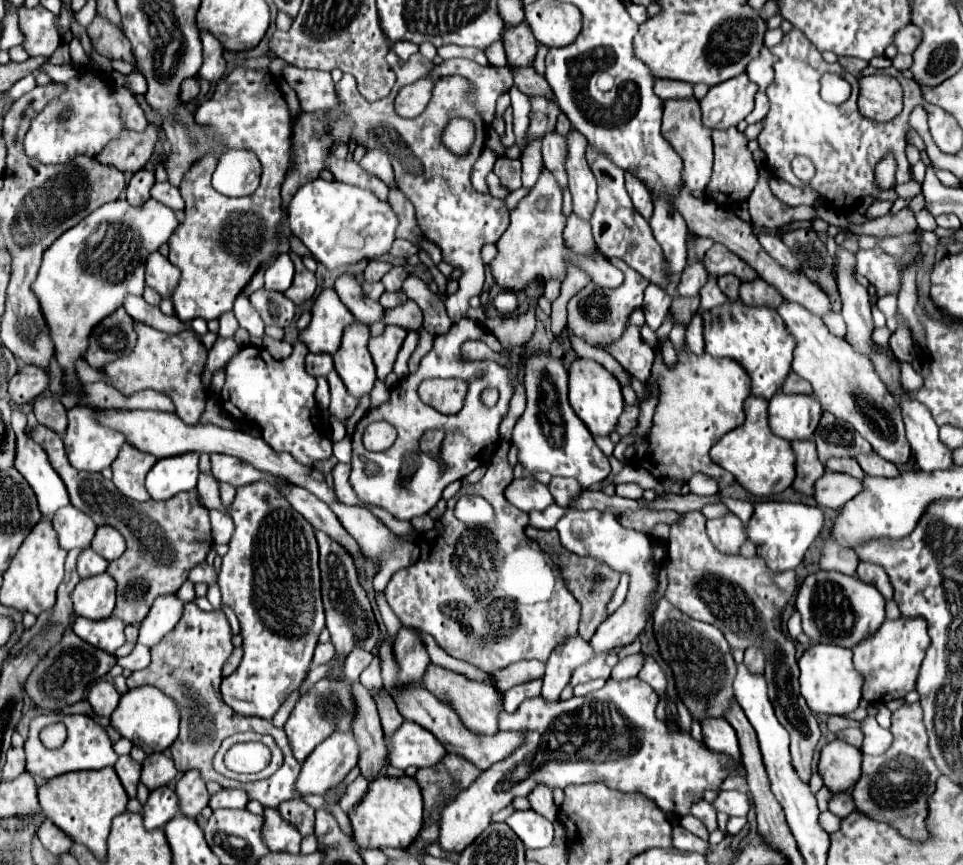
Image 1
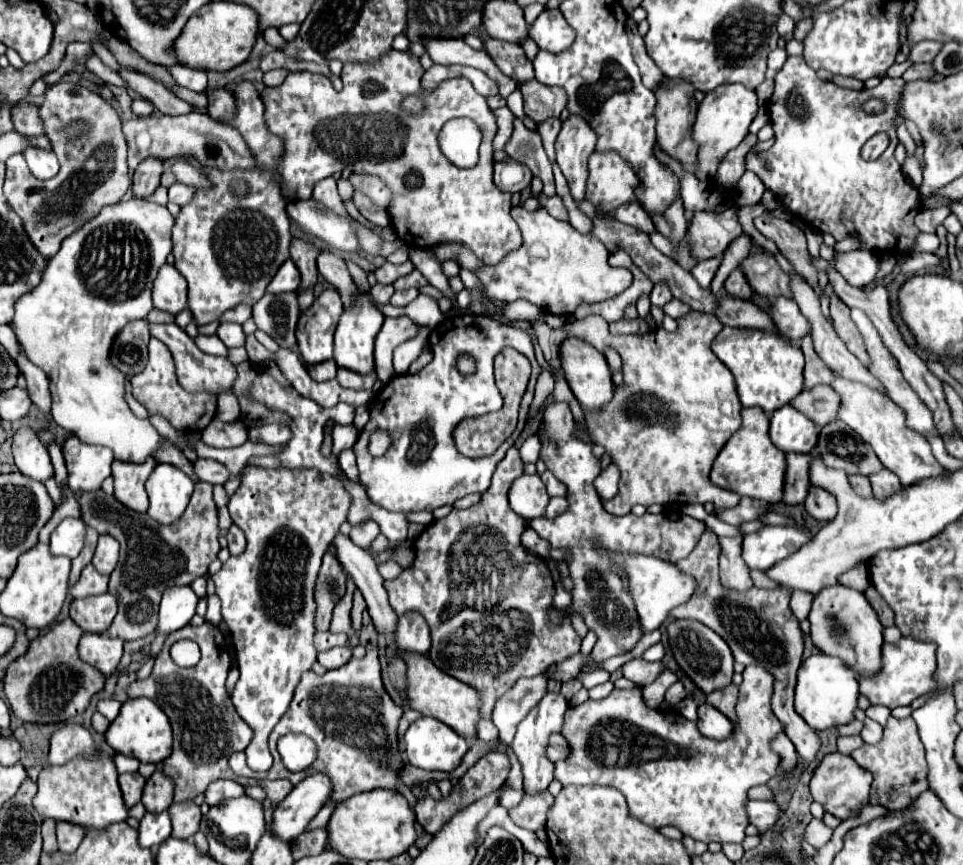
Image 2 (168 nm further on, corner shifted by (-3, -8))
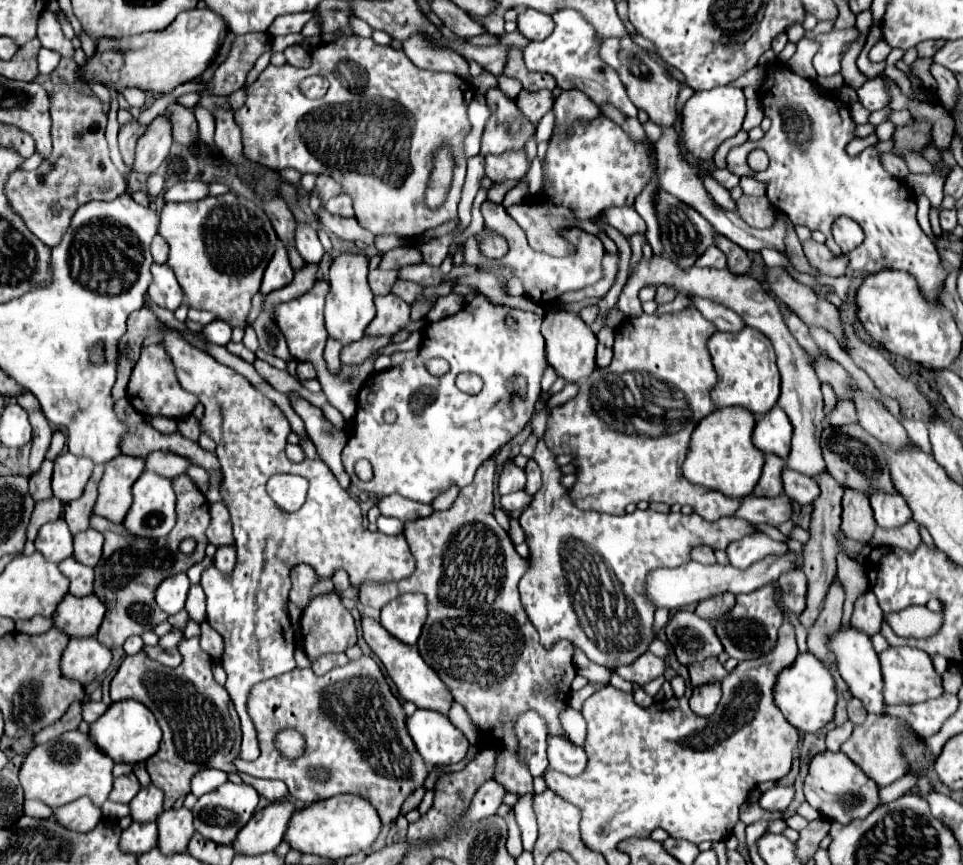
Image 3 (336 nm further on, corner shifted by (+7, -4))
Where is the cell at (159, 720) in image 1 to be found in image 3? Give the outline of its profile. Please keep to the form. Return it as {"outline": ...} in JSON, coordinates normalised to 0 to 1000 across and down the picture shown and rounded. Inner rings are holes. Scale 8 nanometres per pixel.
{"outline":[[[124,809],[124,812],[117,812],[109,821],[109,825],[105,825],[94,837],[92,853],[117,881],[130,881],[140,886],[151,881],[153,876],[157,876],[157,872],[163,869],[167,858],[167,844],[165,844],[165,837],[161,835],[161,828],[155,823],[155,818],[151,818],[142,809]]]}

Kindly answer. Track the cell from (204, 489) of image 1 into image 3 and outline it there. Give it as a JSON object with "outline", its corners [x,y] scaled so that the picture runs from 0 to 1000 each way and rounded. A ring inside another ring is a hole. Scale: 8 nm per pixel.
{"outline":[[[229,631],[223,640],[223,657],[232,664],[240,664],[244,657],[244,634],[242,631]]]}

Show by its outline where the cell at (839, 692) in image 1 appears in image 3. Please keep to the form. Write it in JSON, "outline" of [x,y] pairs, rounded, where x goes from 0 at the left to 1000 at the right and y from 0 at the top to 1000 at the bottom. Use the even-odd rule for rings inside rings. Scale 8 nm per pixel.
{"outline":[[[842,754],[830,756],[821,770],[809,777],[803,807],[805,807],[805,816],[813,823],[815,832],[821,839],[826,839],[832,846],[848,846],[850,842],[855,842],[859,835],[865,832],[867,812],[869,812],[867,786],[857,765],[848,763]]]}

